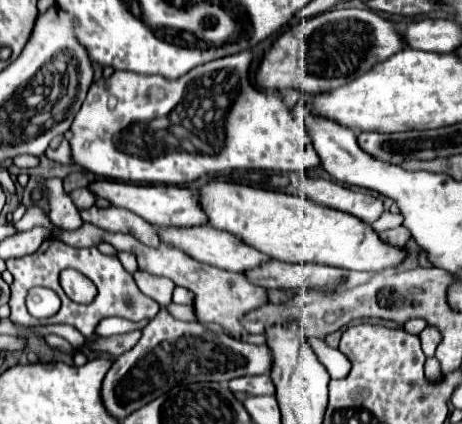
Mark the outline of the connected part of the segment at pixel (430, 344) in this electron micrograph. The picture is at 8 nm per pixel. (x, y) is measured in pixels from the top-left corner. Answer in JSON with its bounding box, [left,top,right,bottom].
[419,326,439,358]

